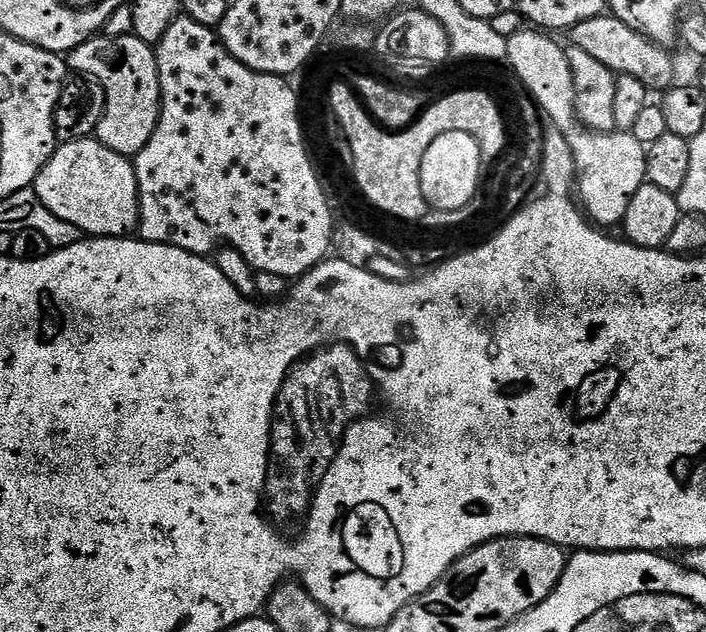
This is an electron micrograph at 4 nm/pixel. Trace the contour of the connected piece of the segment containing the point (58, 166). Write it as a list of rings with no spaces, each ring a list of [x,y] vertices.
[[[95,138],[87,140],[70,140],[61,143],[56,153],[48,159],[48,165],[36,176],[35,190],[38,198],[42,198],[44,209],[50,214],[58,214],[62,222],[70,222],[70,226],[78,226],[82,234],[92,238],[101,236],[127,237],[128,232],[140,222],[140,191],[136,181],[136,166],[129,157],[110,150]]]

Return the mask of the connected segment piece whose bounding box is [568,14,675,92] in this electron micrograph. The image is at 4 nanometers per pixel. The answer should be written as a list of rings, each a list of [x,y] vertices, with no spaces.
[[[605,14],[580,22],[569,29],[569,43],[580,50],[584,50],[592,58],[602,62],[607,68],[619,75],[636,77],[649,89],[658,92],[667,91],[674,83],[674,62],[661,45],[645,39],[616,16]]]

